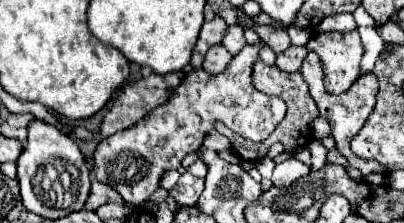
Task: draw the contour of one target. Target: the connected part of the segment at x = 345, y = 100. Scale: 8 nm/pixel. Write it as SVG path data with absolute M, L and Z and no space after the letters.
M311 52L307 54L307 58L303 60L303 66L301 66L299 72L301 72L301 76L305 78L305 82L307 82L307 86L309 86L309 94L311 94L311 98L315 100L315 104L317 104L317 108L319 108L319 114L331 124L331 136L335 138L337 150L347 158L347 162L349 162L353 168L357 168L359 172L363 172L363 176L367 176L367 174L371 174L371 172L383 174L385 168L381 168L381 164L377 164L377 160L357 158L357 156L351 152L351 148L349 148L351 140L357 136L357 132L361 130L361 126L365 124L367 116L371 114L371 110L373 110L375 106L378 92L376 76L374 74L363 74L363 76L361 76L361 82L355 82L355 86L351 86L349 92L335 96L335 94L329 94L329 92L325 90L325 86L323 86L323 70L321 70L321 62L319 62L319 58L317 58L315 54L311 54Z

